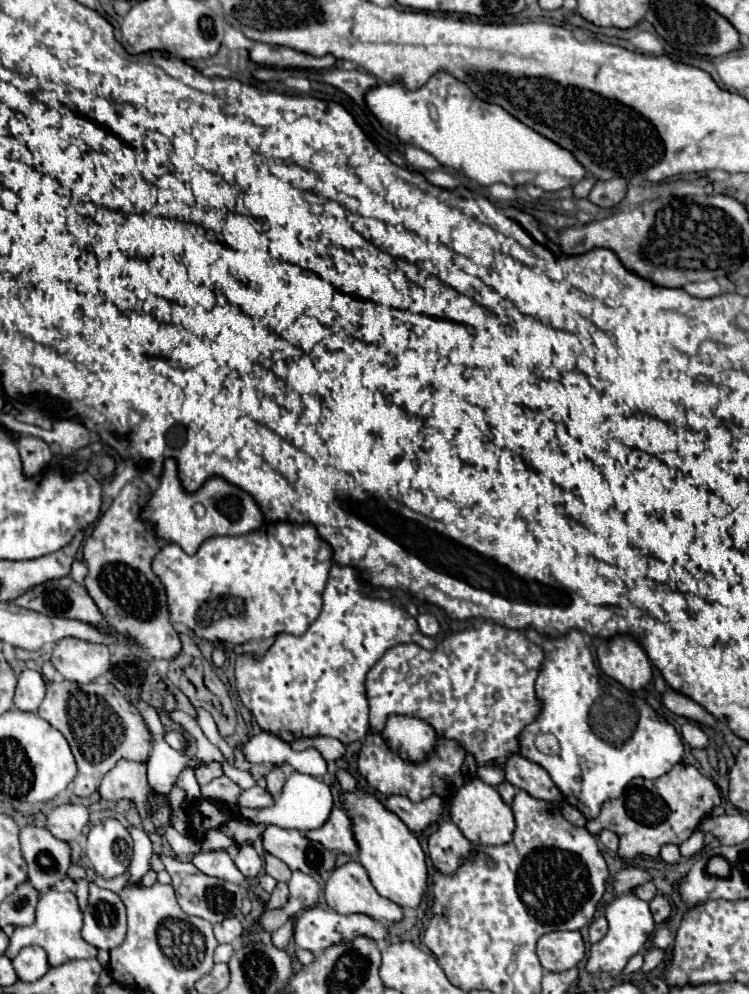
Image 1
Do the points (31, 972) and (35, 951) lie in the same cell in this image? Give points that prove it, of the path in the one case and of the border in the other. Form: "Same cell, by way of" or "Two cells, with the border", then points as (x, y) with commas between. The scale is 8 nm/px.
Same cell, by way of (37, 961)

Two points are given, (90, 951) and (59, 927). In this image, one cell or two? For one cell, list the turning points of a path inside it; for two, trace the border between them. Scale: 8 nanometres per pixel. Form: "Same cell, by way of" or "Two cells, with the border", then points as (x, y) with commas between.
Same cell, by way of (70, 945)

